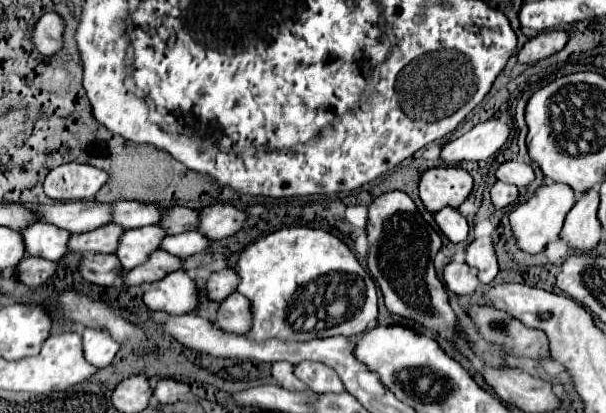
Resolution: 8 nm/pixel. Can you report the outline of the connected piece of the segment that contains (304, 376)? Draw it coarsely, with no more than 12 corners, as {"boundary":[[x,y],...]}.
{"boundary":[[299,363],[295,375],[315,393],[343,393],[343,383],[321,363]]}

